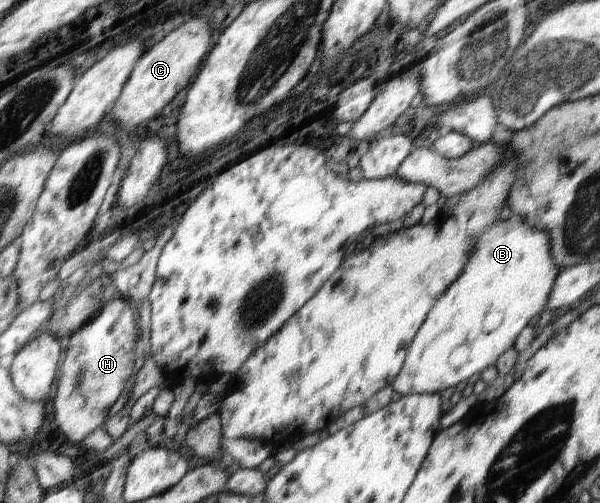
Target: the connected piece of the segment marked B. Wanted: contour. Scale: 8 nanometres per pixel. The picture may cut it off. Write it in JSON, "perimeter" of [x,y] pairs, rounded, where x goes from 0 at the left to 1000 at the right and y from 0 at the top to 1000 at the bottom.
{"perimeter":[[[868,429],[828,437],[805,457],[797,479],[792,477],[790,497],[770,543],[745,571],[742,586],[728,594],[728,610],[715,616],[715,634],[708,632],[708,650],[700,650],[702,666],[695,666],[688,698],[680,698],[682,714],[673,714],[673,730],[660,746],[653,771],[672,787],[722,783],[758,769],[790,742],[827,726],[835,704],[857,686],[862,666],[878,650],[885,632],[907,618],[925,553],[937,535],[923,521],[917,495],[913,459],[877,445]]]}

